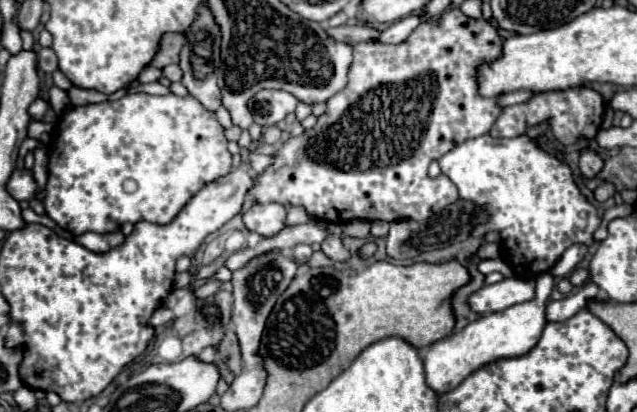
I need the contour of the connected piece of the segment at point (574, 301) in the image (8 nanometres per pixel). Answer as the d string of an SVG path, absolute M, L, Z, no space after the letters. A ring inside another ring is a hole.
M593 282L585 284L583 288L563 296L561 300L551 300L547 304L547 320L549 322L563 322L573 318L577 312L581 312L587 306L587 300L597 294L597 286Z

